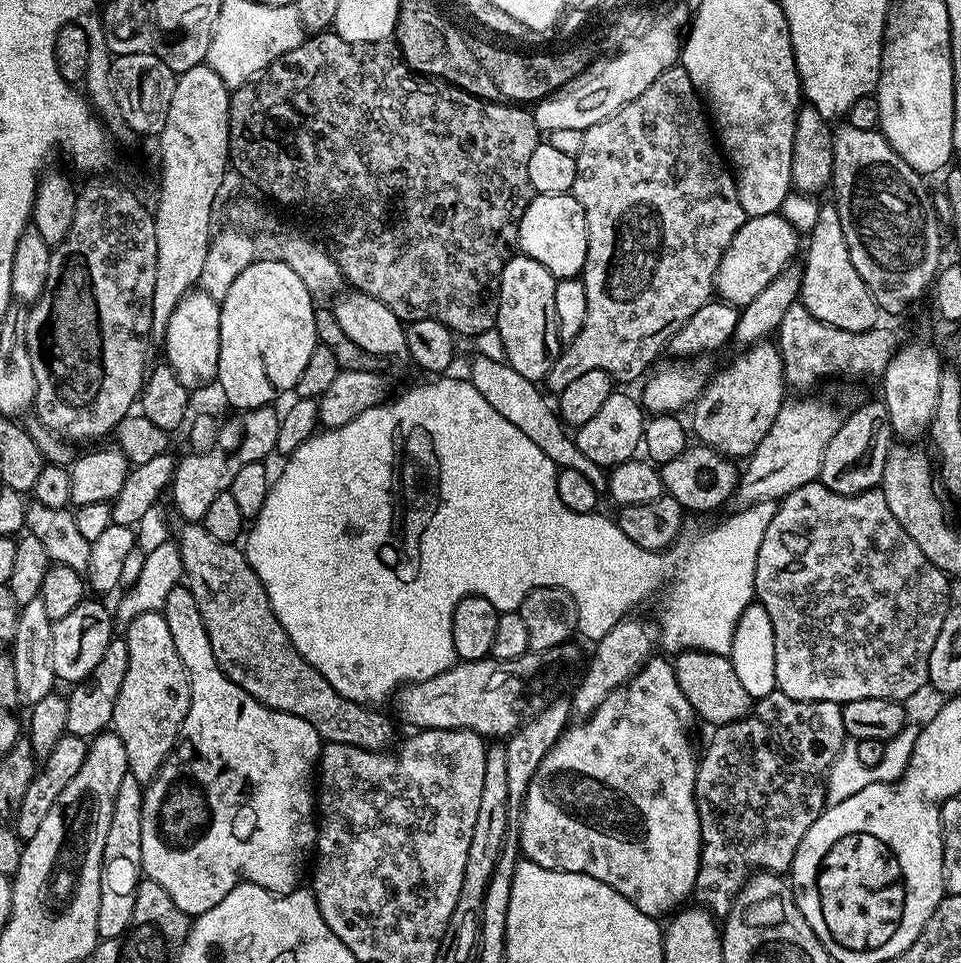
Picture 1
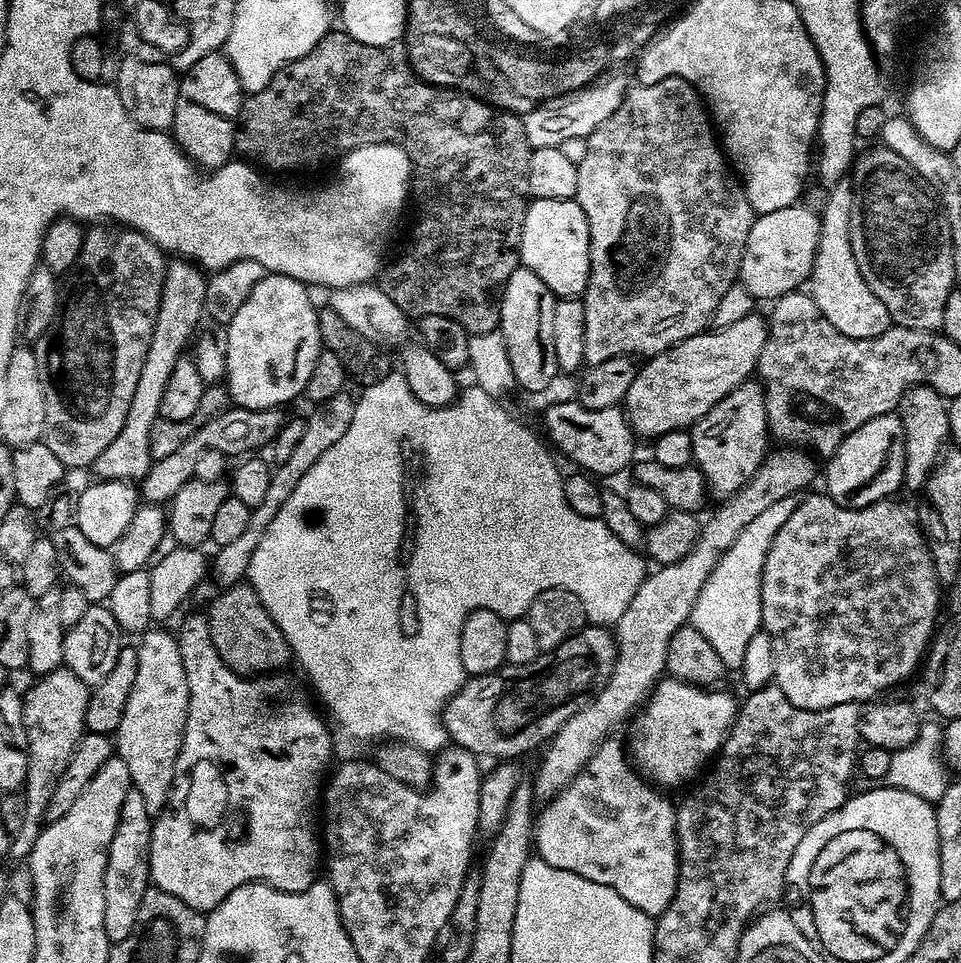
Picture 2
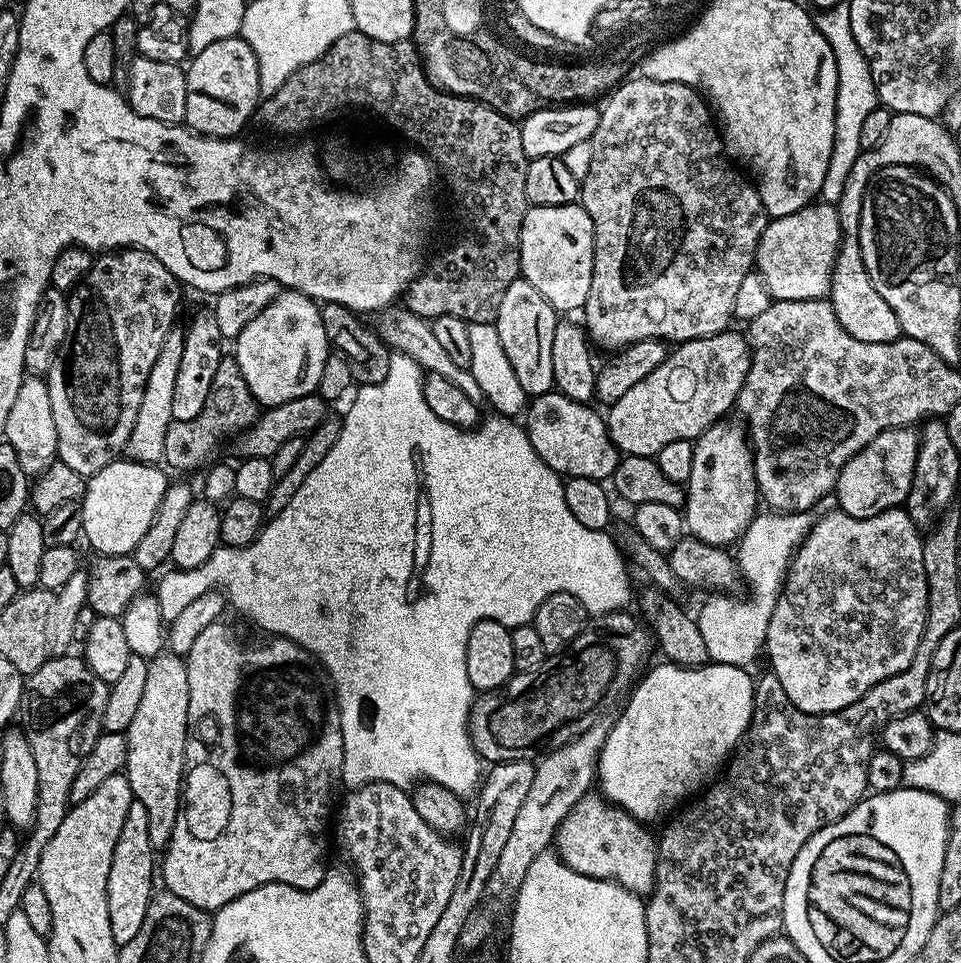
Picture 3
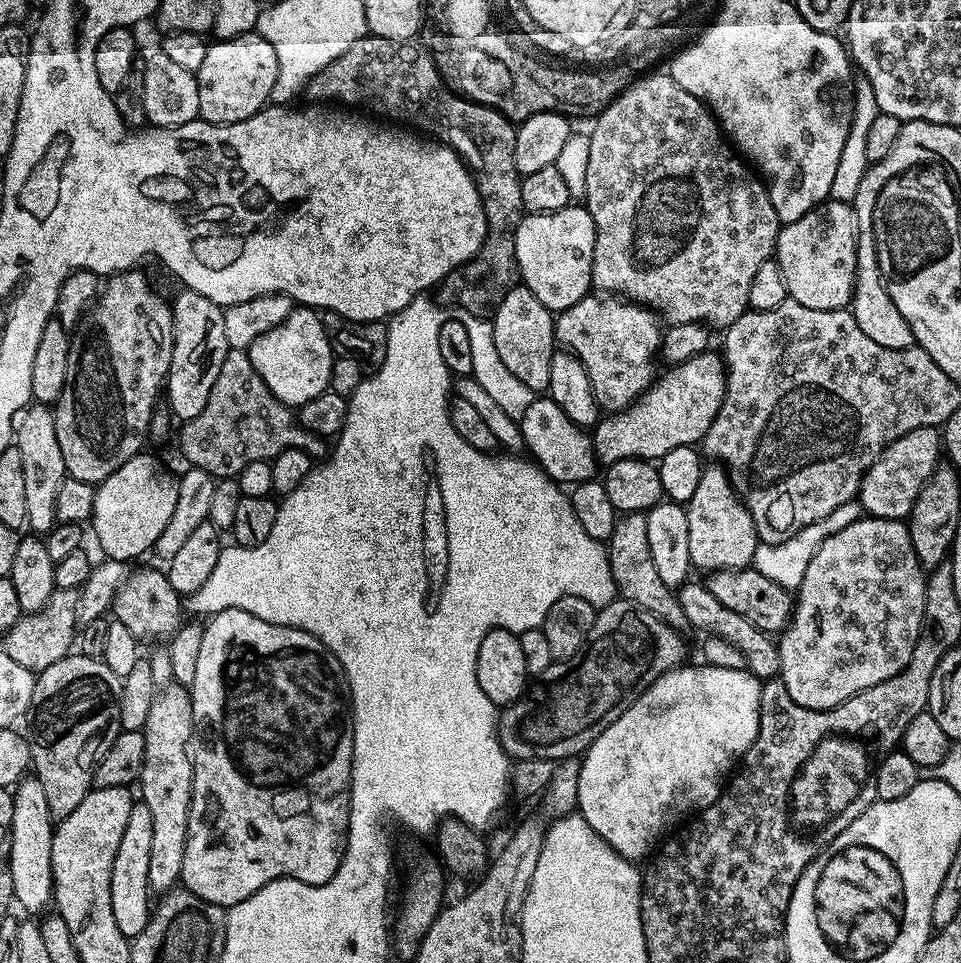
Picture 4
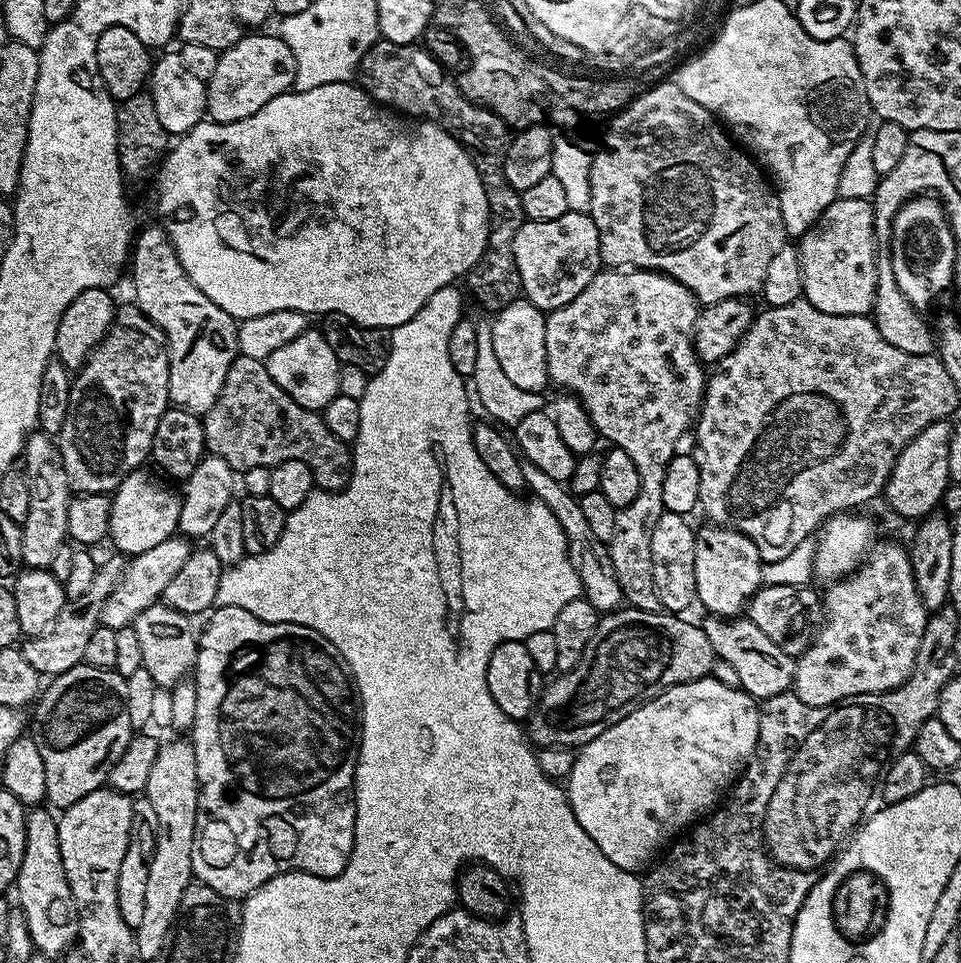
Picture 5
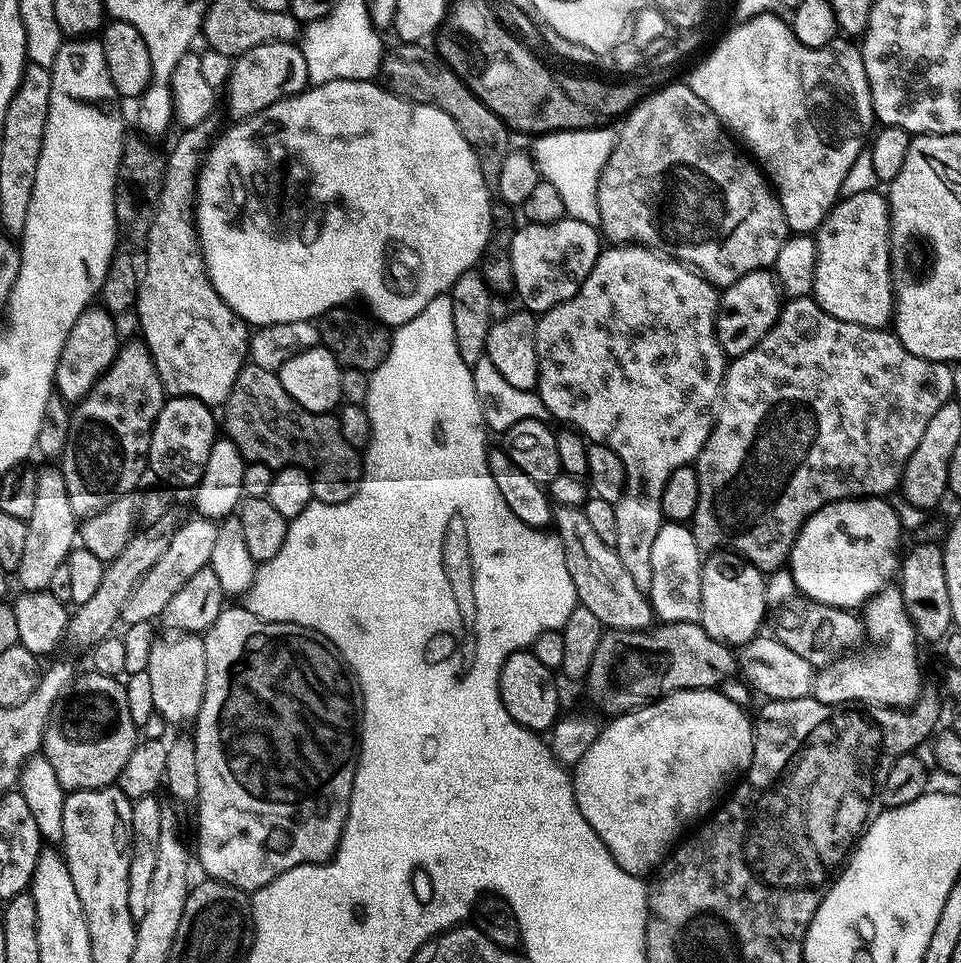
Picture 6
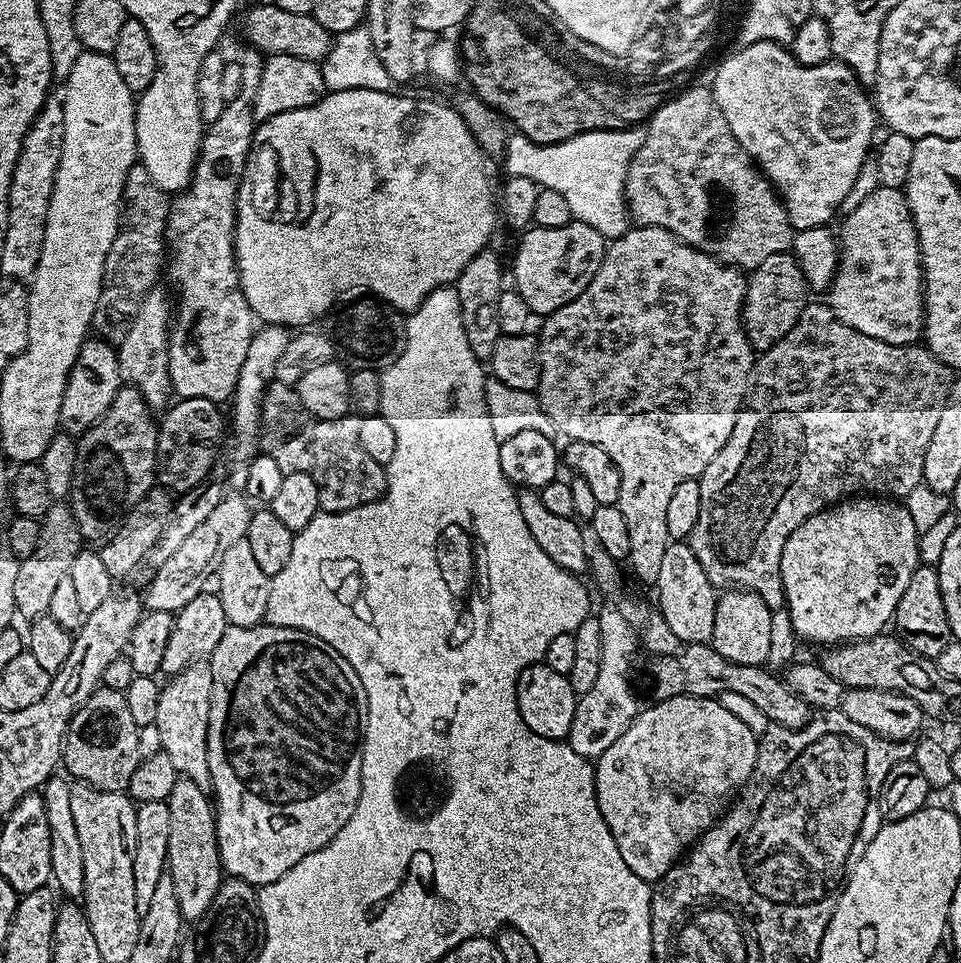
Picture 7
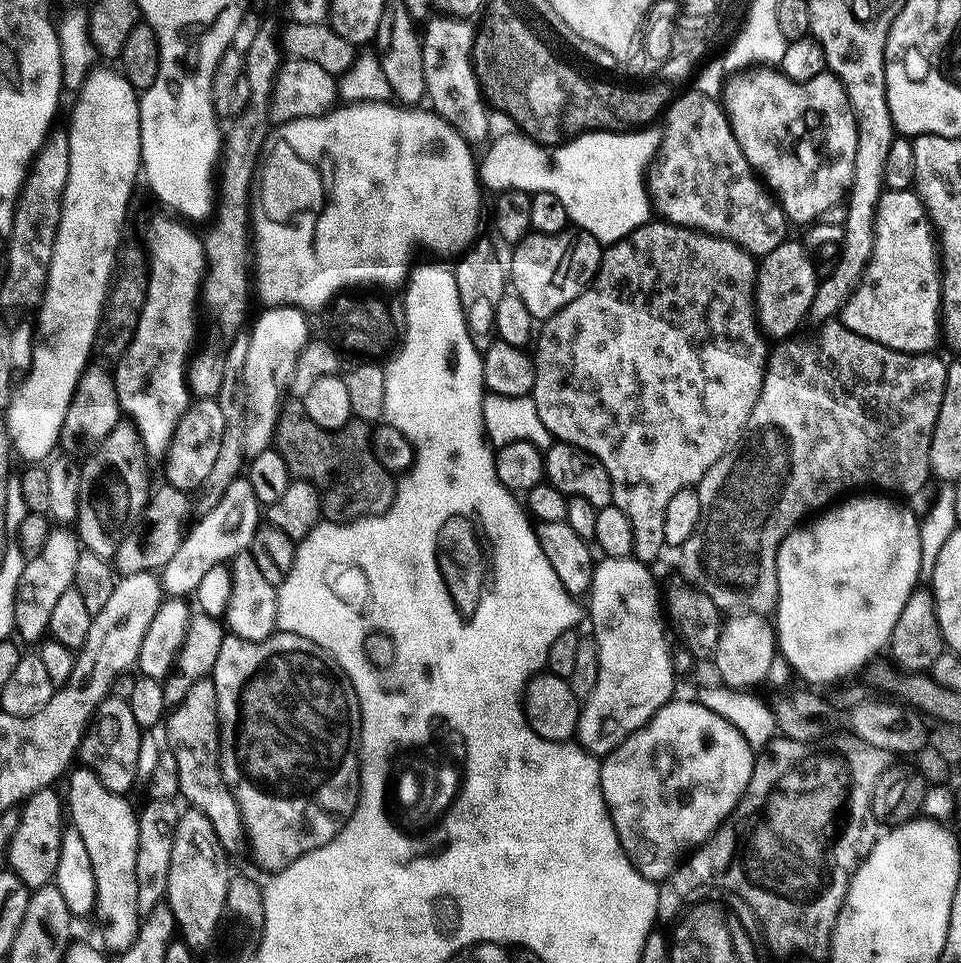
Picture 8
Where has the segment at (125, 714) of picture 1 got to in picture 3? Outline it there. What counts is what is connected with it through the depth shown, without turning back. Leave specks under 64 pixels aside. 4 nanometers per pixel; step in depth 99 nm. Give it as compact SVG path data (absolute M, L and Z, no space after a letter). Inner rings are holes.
M163 650L148 660L146 687L140 705L127 730L128 762L126 775L135 800L146 806L146 815L150 822L150 842L153 849L163 850L174 834L174 822L180 813L180 801L184 791L184 755L188 741L188 707L190 706L190 682L185 657L176 656L171 650Z

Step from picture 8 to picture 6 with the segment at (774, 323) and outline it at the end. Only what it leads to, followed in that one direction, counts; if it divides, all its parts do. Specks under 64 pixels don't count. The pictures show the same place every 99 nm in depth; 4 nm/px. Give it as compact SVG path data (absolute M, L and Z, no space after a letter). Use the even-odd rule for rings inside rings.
M761 270L746 274L728 288L723 289L722 303L716 313L716 337L724 355L735 358L754 350L774 326L782 307L782 289L771 271Z

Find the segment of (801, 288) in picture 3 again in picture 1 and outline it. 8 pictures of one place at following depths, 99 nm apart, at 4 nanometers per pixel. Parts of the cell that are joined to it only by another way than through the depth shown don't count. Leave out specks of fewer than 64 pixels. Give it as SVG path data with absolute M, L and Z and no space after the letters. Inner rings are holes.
M779 212L747 217L738 234L734 234L730 246L725 248L719 263L715 286L719 299L737 306L754 302L754 298L797 259L801 244L796 227Z

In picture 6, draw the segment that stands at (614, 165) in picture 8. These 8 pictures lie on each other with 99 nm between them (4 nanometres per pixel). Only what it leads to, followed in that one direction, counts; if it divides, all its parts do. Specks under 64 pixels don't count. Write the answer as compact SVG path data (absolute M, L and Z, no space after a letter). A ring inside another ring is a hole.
M593 126L580 132L549 132L535 137L536 145L530 148L532 159L540 168L540 175L555 186L564 203L564 211L578 222L596 226L598 212L598 184L600 175L616 145L617 133L608 128Z

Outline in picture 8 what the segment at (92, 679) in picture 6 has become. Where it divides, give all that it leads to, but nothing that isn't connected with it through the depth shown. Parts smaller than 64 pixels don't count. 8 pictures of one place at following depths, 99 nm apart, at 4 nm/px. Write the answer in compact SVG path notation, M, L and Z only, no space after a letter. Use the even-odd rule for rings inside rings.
M109 695L108 699L96 708L95 714L92 715L92 723L80 739L79 763L98 774L106 790L121 794L131 793L131 788L137 787L138 784L136 771L141 731L138 722L134 722L134 714L130 711L128 701Z

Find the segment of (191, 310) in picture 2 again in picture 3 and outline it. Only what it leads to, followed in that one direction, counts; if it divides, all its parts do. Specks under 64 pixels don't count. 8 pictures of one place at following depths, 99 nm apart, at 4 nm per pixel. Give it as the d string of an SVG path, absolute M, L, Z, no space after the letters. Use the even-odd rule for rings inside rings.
M173 326L170 334L166 334L166 342L162 342L162 351L154 361L150 378L146 378L142 403L138 406L138 418L134 418L134 430L130 430L130 438L123 450L123 455L135 463L159 465L166 454L166 430L170 430L173 421L174 385L177 383L178 370L181 369L183 346L184 332Z

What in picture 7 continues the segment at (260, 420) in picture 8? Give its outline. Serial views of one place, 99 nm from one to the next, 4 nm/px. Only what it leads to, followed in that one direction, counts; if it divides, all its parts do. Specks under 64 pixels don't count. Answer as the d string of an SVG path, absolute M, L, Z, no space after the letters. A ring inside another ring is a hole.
M264 326L252 337L250 348L243 359L242 368L238 373L236 389L230 400L232 406L232 460L228 470L228 484L233 489L243 490L246 486L246 477L250 471L250 462L260 452L260 405L264 398L264 391L273 383L278 358L286 348L290 335L289 329L284 326Z

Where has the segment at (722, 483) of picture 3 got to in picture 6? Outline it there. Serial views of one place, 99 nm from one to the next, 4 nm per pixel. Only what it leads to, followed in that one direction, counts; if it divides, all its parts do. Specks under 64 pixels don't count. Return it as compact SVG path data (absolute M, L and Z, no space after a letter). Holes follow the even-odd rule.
M712 554L703 561L699 623L718 642L729 646L750 643L761 635L770 589L765 573L735 554Z

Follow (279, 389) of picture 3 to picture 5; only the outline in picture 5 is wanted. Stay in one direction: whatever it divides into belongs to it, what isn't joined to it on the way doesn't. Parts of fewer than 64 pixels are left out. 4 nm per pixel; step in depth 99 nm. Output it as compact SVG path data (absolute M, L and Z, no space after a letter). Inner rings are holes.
M309 330L298 334L294 342L286 342L286 346L278 346L274 354L270 354L266 361L270 378L298 402L298 406L311 408L313 410L323 410L328 403L337 395L338 374L340 373L341 362L330 350L330 342L326 342L323 331Z

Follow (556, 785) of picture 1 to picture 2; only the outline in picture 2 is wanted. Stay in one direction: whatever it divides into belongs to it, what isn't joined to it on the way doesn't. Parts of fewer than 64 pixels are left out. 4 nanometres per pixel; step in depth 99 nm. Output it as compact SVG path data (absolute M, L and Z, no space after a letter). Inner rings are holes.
M615 738L602 741L596 748L596 752L588 760L587 766L584 767L558 795L547 801L547 803L541 807L544 808L541 812L539 809L538 815L534 820L534 848L538 853L539 859L546 861L547 864L554 866L558 870L570 870L590 882L598 882L602 886L614 890L619 896L626 898L626 902L630 902L630 906L642 910L648 916L653 918L660 916L666 910L666 906L670 906L670 902L676 893L680 855L678 854L678 846L676 845L677 805L675 803L671 804L671 802L663 796L663 794L665 795L663 791L660 791L660 793L655 792L655 790L660 791L653 787L653 785L630 763L630 756L626 751L625 745L623 748Z

